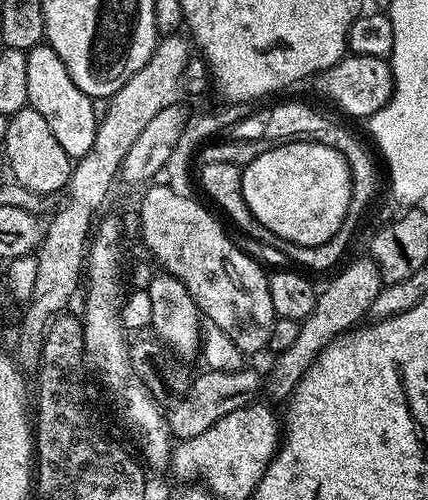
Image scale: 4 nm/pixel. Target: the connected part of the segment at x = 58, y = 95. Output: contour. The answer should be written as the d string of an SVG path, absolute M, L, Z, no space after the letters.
M46 42L25 52L27 57L27 104L40 113L47 121L51 133L63 145L63 153L67 153L70 159L76 161L82 159L87 152L92 151L99 111L95 108L94 100L89 98L83 89L71 81L71 73L67 73L67 65L59 61L59 53L51 49Z

